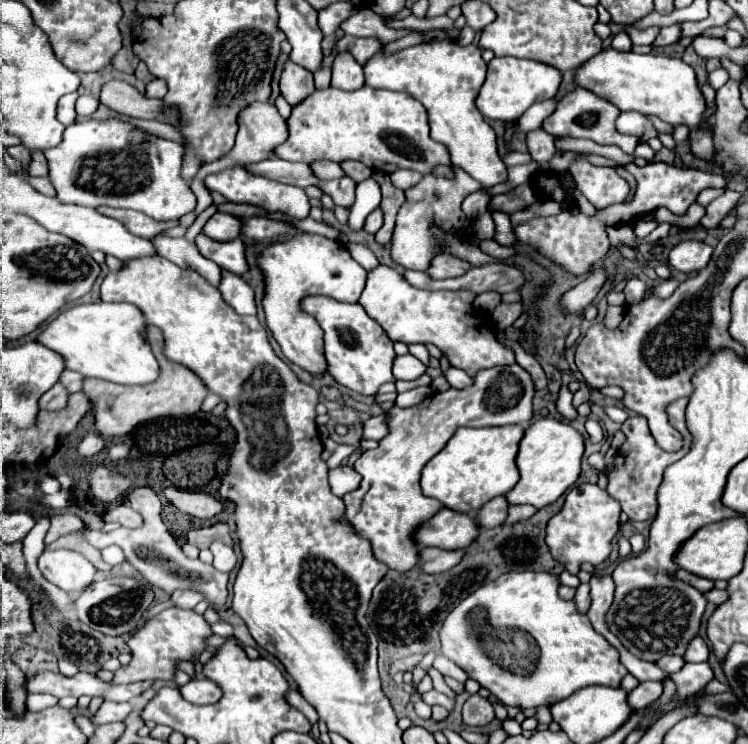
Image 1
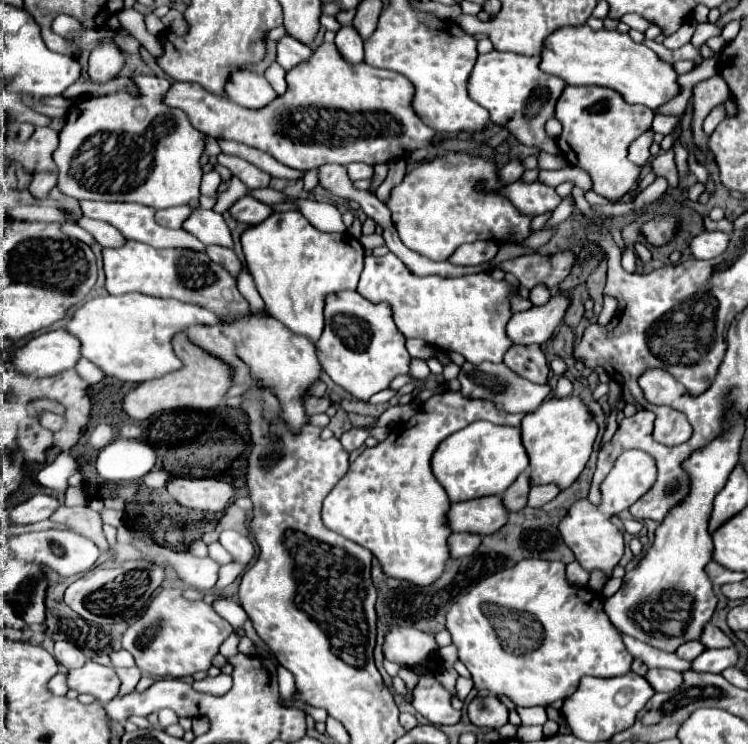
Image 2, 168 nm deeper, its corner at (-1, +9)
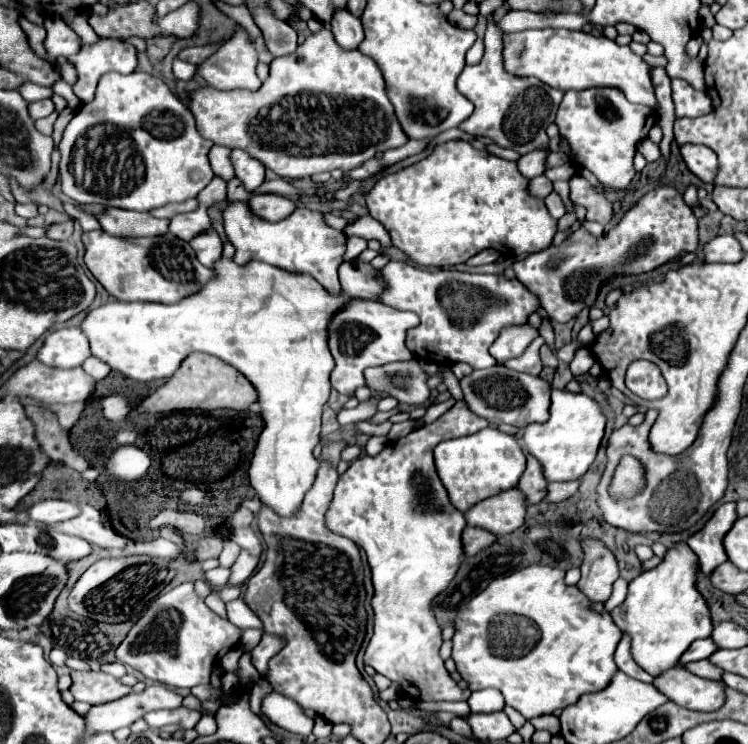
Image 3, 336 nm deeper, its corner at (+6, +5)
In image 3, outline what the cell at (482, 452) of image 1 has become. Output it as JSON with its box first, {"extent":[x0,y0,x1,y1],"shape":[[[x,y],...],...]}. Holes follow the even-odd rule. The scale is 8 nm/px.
{"extent":[434,426,526,512],"shape":[[[492,426],[480,430],[478,434],[440,442],[434,448],[434,462],[452,506],[460,512],[472,508],[476,502],[484,498],[514,488],[526,468],[526,456],[518,440]]]}

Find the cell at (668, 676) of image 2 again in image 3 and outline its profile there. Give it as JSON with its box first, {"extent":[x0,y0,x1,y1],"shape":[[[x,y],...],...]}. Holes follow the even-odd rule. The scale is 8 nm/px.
{"extent":[654,668,724,710],"shape":[[[670,668],[654,678],[654,686],[672,702],[690,710],[718,710],[724,704],[724,684],[698,678],[684,668]]]}

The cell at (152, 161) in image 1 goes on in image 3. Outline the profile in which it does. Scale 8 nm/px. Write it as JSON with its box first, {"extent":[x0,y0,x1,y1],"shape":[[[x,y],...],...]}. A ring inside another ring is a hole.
{"extent":[58,72,214,212],"shape":[[[144,72],[132,74],[104,74],[92,102],[80,106],[64,130],[58,144],[60,150],[60,186],[62,192],[78,204],[102,204],[124,210],[148,212],[172,202],[186,202],[196,198],[214,178],[208,162],[212,142],[196,132],[192,112],[182,104],[172,90],[156,76]],[[108,126],[116,132],[110,134]]]}

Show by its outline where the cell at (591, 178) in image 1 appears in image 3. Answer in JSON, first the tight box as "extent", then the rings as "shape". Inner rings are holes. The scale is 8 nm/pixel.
{"extent":[556,88,656,188],"shape":[[[588,88],[584,92],[566,92],[556,114],[560,136],[570,146],[570,162],[590,170],[602,184],[612,188],[626,188],[636,170],[632,158],[636,144],[644,140],[656,124],[656,114],[646,106],[630,104],[616,88]]]}

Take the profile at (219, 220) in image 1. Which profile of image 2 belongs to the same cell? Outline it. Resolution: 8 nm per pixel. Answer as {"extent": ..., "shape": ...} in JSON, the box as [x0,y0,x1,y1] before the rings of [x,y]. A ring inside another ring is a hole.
{"extent":[231,196,273,226],"shape":[[[245,196],[241,200],[237,200],[233,206],[231,206],[231,216],[247,226],[255,226],[263,220],[267,220],[271,214],[273,214],[273,208],[269,204],[263,204],[259,202],[257,198],[253,196]]]}

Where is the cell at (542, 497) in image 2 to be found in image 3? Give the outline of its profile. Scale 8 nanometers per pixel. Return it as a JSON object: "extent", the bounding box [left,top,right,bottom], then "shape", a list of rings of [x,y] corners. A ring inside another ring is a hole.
{"extent":[544,480,580,502],"shape":[[[574,480],[574,482],[552,482],[546,488],[546,498],[544,500],[546,502],[562,502],[562,500],[570,498],[576,492],[578,484],[580,484],[580,480]]]}

